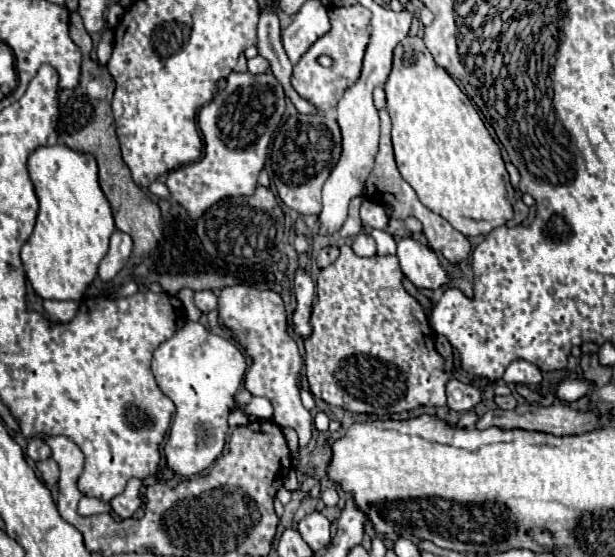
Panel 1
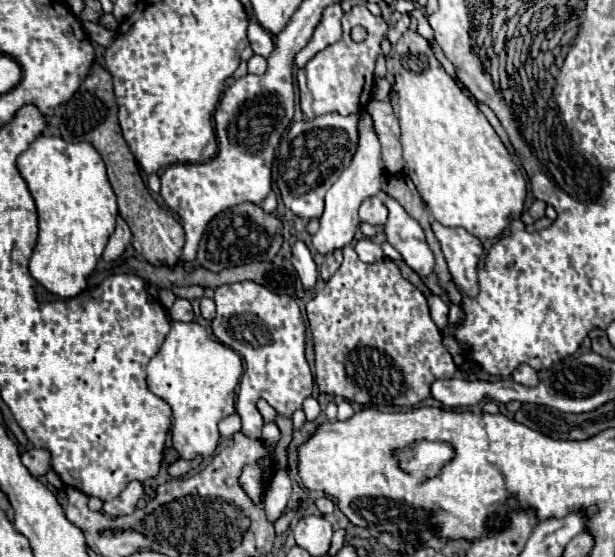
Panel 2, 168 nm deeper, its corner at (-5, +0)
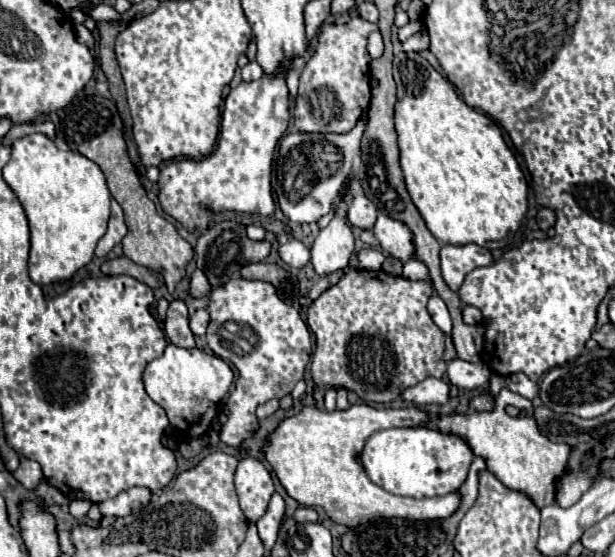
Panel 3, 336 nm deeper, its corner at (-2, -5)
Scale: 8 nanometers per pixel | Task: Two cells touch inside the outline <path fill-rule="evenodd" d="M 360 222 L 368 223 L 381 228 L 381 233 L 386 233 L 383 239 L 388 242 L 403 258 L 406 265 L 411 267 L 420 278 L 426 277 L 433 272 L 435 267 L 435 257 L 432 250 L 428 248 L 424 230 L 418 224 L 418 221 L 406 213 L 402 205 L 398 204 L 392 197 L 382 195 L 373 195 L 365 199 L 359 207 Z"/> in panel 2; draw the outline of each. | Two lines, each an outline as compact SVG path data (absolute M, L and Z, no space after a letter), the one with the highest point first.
M373 195L365 199L359 207L360 222L381 228L387 221L389 211L382 195Z
M384 196L383 202L389 211L387 221L381 227L381 233L386 233L383 239L400 253L406 265L420 278L430 275L435 257L428 248L424 230L392 197Z

